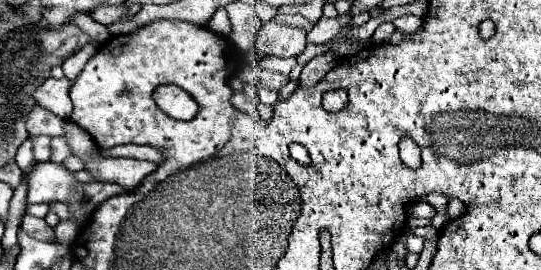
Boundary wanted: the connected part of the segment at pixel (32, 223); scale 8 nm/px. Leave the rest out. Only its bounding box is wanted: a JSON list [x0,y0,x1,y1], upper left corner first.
[23,213,55,243]

